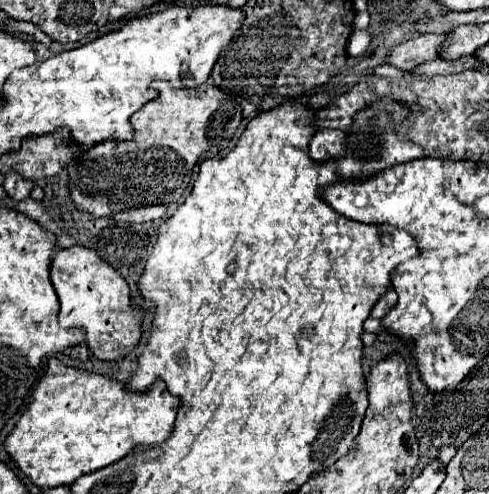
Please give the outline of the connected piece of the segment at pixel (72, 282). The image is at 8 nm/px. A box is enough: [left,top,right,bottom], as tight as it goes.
[50,246,148,360]

